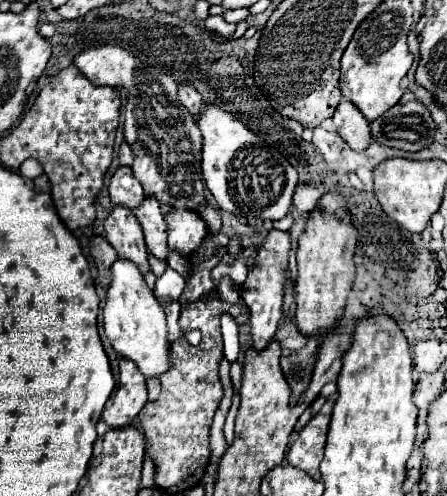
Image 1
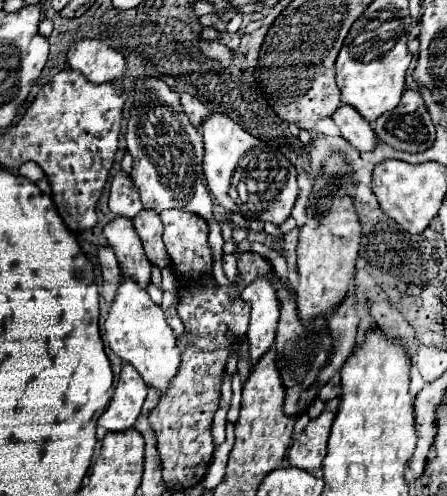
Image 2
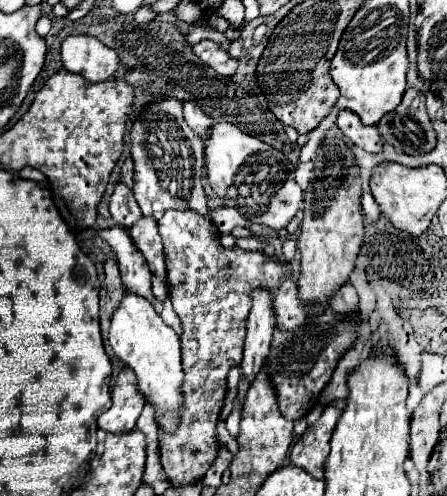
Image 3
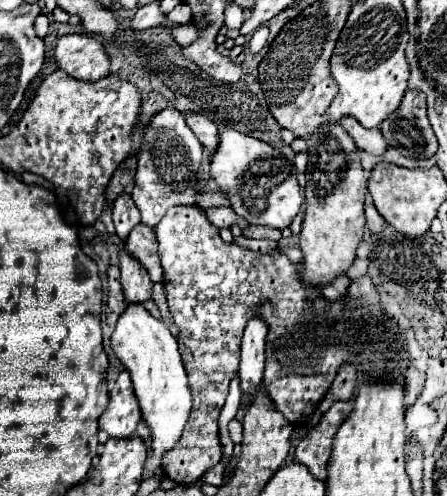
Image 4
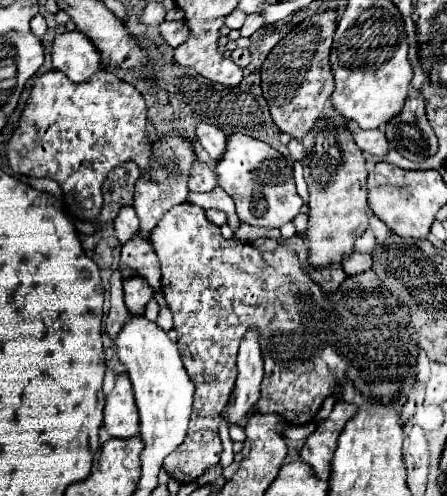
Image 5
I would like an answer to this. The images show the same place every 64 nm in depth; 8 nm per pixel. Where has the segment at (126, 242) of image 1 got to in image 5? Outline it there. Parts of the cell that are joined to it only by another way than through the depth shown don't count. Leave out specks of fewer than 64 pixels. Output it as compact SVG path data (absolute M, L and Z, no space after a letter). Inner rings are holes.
M140 276L124 280L124 300L132 316L142 316L152 296L154 296L154 290Z

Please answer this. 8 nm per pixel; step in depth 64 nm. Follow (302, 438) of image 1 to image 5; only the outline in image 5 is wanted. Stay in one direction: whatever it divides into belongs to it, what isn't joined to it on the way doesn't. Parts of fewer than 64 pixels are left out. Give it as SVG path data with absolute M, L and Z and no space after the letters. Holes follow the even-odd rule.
M336 402L332 414L306 438L306 444L300 452L300 458L310 464L320 480L330 478L332 456L338 446L338 436L344 430L346 422L358 412L358 406L352 402Z

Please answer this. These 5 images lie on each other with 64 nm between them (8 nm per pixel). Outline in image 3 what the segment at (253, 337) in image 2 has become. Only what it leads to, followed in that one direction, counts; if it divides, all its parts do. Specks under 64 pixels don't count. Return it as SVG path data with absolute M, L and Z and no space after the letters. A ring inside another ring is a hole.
M264 290L252 292L252 310L246 320L246 342L244 342L244 358L240 364L240 370L248 382L256 378L256 374L262 370L270 340L274 332L274 310L272 310L272 298Z

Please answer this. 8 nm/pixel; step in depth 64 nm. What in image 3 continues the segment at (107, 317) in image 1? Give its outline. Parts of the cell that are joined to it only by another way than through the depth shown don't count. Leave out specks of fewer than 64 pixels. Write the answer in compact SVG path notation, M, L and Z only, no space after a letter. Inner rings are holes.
M126 292L120 308L112 316L108 342L114 354L138 376L136 378L138 392L144 394L146 402L154 406L154 420L158 428L170 434L176 432L182 416L180 406L184 404L182 394L184 372L180 362L180 338L176 336L176 332L162 322L160 314L148 300Z

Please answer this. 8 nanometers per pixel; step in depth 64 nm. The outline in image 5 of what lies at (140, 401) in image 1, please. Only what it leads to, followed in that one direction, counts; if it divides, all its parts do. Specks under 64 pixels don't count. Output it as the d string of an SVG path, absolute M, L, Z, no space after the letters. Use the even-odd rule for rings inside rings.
M120 374L104 408L104 428L114 438L132 438L138 434L138 408L128 374Z

